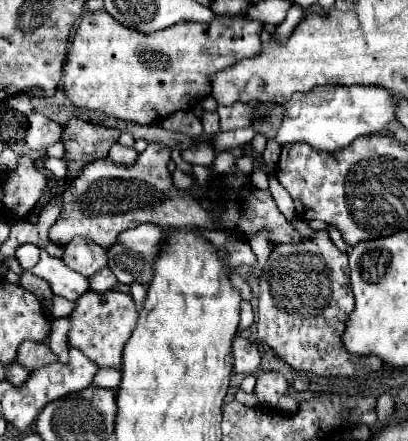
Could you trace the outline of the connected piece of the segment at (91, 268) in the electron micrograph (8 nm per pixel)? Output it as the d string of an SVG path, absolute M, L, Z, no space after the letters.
M75 237L69 245L65 245L63 261L77 273L85 277L93 277L101 269L107 267L107 251L99 245L93 245L89 239Z

